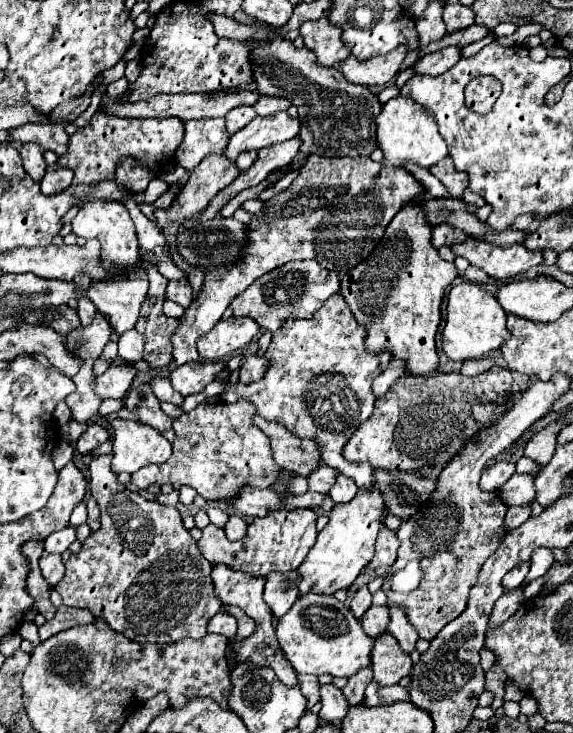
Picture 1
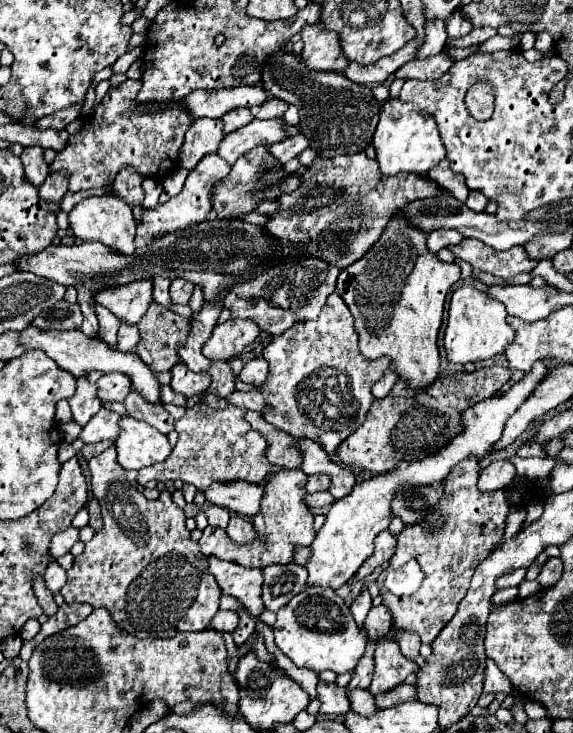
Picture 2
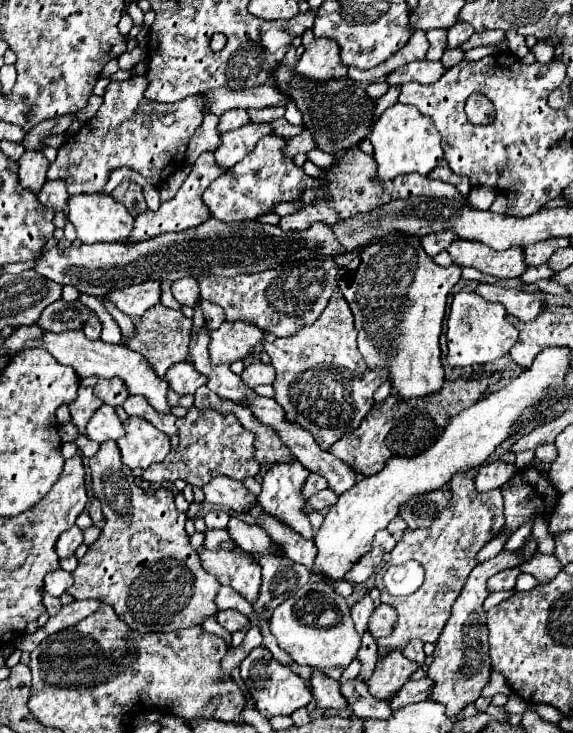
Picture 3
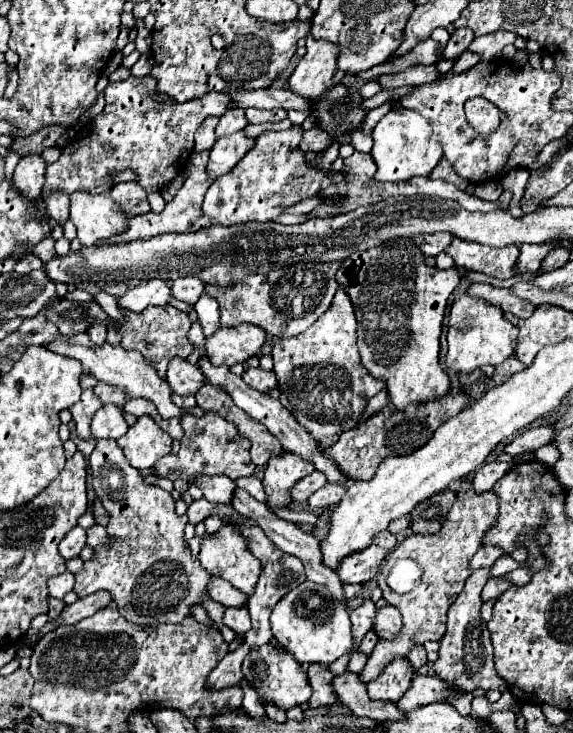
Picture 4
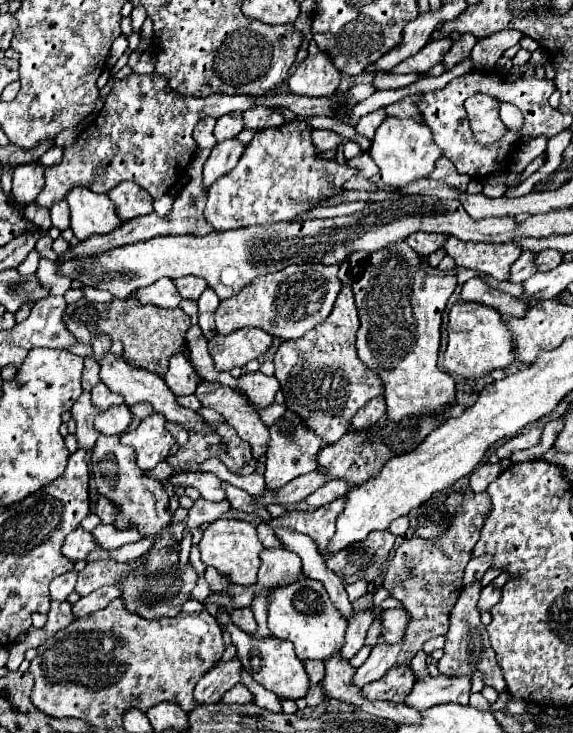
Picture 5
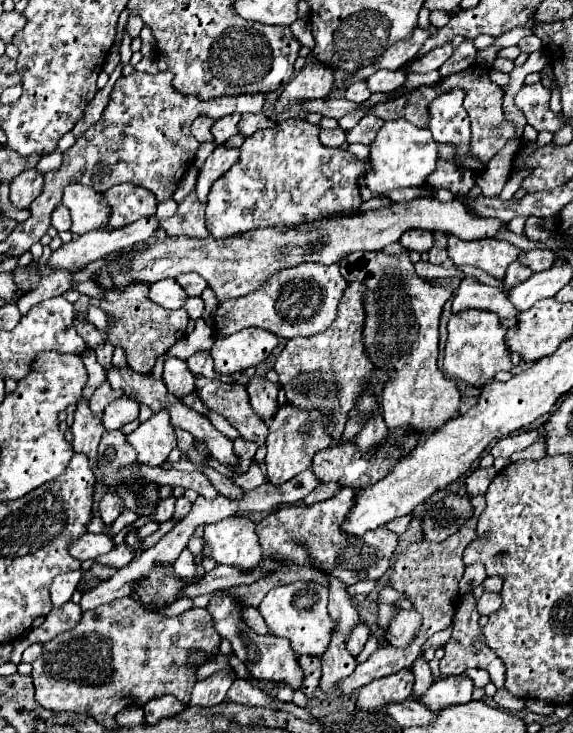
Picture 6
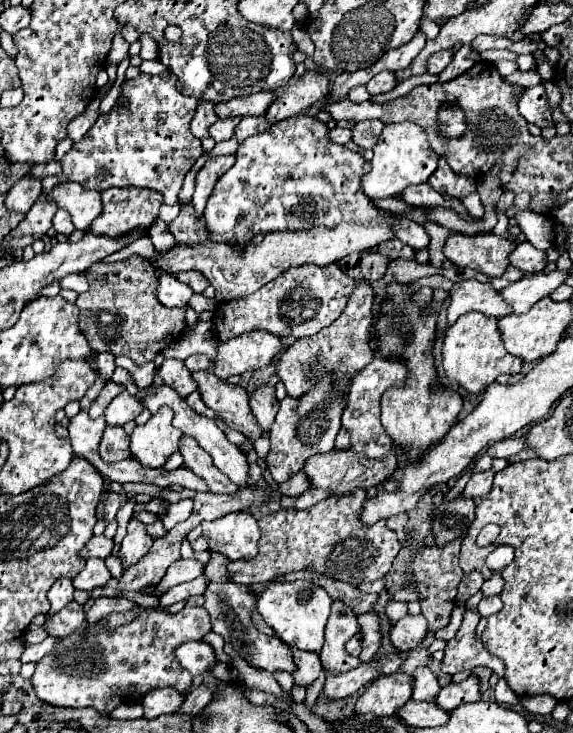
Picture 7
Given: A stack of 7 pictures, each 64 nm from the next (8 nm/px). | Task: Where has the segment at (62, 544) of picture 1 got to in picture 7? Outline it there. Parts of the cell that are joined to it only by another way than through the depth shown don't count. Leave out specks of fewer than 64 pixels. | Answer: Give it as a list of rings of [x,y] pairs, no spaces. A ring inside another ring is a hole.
[[[92,536],[86,542],[86,546],[82,548],[82,558],[86,558],[86,560],[88,558],[106,558],[106,556],[110,556],[112,548],[114,548],[112,540],[108,540],[104,536]]]

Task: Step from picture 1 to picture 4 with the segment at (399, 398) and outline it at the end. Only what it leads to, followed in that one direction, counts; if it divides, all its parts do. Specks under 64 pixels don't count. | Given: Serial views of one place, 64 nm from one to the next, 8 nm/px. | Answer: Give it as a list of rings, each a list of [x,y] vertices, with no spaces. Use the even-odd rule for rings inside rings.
[[[450,394],[444,396],[442,400],[434,400],[430,404],[418,404],[418,408],[406,408],[406,412],[394,412],[394,408],[390,408],[390,404],[376,416],[360,422],[356,428],[342,432],[342,436],[338,438],[336,444],[328,446],[322,450],[322,454],[330,460],[334,460],[340,468],[340,472],[344,472],[344,476],[348,476],[350,480],[370,480],[378,468],[378,464],[386,458],[386,456],[396,456],[396,454],[410,454],[414,450],[418,450],[422,444],[426,444],[426,440],[430,440],[430,436],[434,434],[434,430],[444,424],[450,416],[458,414],[462,408],[466,408],[466,396],[464,394]]]

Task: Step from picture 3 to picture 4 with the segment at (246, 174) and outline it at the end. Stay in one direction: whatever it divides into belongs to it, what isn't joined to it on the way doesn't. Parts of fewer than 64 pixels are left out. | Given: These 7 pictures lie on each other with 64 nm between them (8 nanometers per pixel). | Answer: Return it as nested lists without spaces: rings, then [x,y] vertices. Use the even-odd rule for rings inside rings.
[[[296,124],[284,132],[262,132],[256,138],[252,150],[246,152],[246,156],[228,174],[216,178],[210,184],[202,204],[204,214],[220,226],[242,222],[270,222],[282,216],[286,208],[306,198],[318,196],[322,188],[340,182],[340,176],[344,176],[340,170],[316,170],[306,164],[306,152],[300,150],[302,134],[302,126]]]

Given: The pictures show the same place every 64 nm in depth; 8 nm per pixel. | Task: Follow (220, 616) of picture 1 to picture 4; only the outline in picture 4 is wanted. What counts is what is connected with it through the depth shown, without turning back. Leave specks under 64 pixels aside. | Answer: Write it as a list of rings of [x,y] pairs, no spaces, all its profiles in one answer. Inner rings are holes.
[[[226,608],[224,624],[232,628],[236,634],[246,634],[252,628],[248,608]]]

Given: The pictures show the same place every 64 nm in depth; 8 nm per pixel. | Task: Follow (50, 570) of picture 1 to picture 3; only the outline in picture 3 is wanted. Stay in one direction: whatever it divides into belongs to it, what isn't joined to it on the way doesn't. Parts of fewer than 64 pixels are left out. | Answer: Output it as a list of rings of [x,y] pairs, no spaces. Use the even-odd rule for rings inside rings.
[[[58,570],[58,572],[50,572],[50,576],[46,576],[44,580],[44,590],[50,596],[62,596],[70,586],[74,584],[72,574],[66,570]]]

